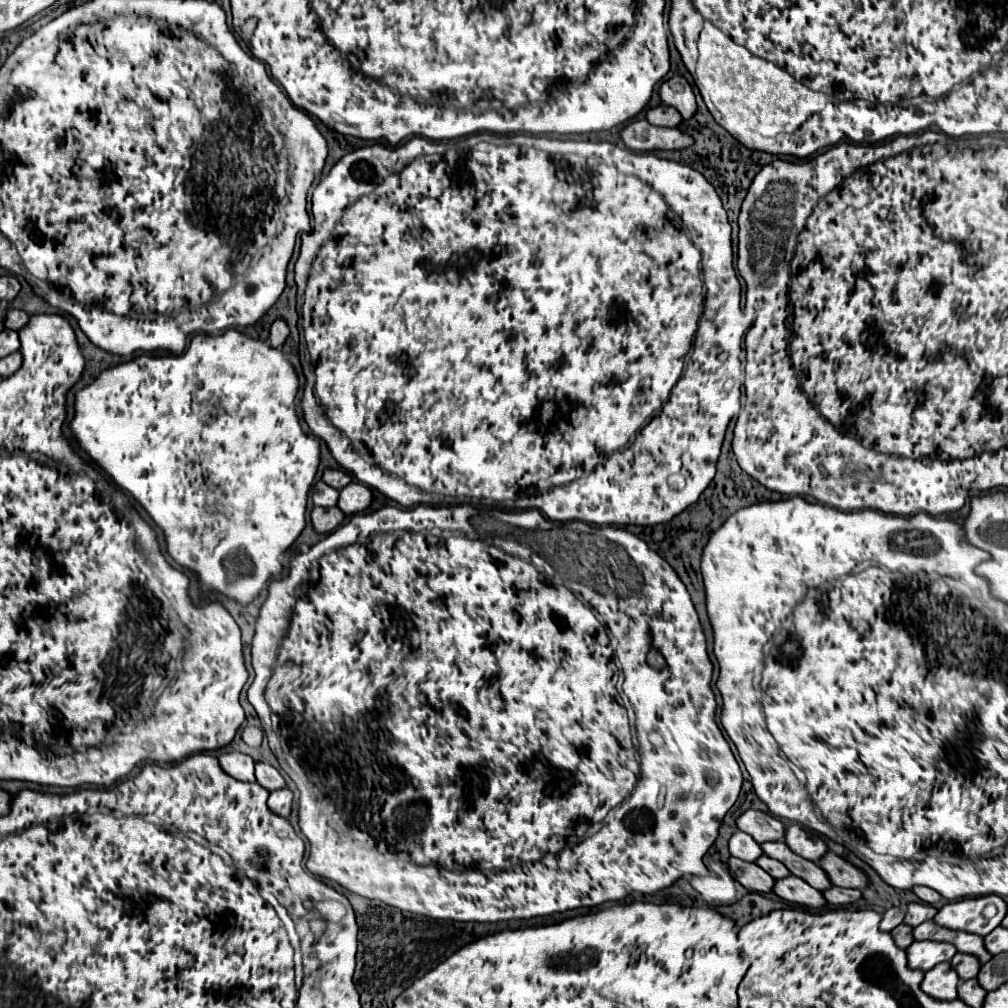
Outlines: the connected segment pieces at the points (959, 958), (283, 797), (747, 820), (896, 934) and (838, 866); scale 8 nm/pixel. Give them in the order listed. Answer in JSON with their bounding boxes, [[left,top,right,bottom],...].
[[950,953,982,981],[268,787,292,817],[736,809,786,843],[890,925,914,949],[820,853,870,889]]

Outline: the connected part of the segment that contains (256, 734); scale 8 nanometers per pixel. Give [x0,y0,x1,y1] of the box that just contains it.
[242,727,264,747]

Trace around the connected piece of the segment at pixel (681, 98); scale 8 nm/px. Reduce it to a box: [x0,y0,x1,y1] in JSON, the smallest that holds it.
[660,75,696,119]

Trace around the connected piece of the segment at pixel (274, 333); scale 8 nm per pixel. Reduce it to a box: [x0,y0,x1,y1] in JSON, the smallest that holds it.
[270,317,288,347]

